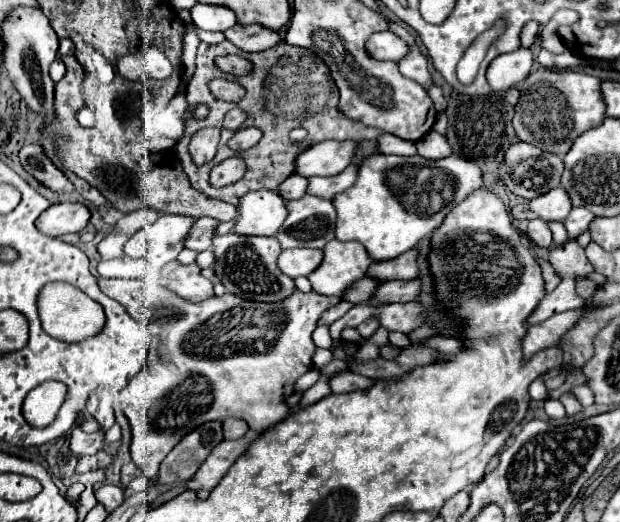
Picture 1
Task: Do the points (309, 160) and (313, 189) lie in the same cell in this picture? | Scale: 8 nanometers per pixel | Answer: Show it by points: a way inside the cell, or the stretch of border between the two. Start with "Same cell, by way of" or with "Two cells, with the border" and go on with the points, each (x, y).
Two cells, with the border (309, 178), (315, 176), (339, 175), (340, 173), (342, 173), (342, 171), (345, 171), (352, 164)

